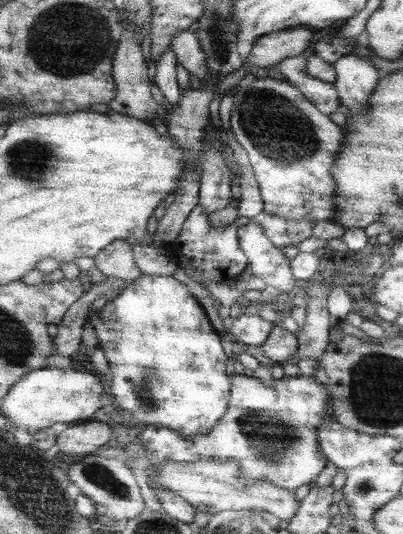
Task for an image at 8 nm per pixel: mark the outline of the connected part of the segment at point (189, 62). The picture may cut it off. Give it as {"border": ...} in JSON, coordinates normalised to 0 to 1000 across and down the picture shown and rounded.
{"border":[[[469,54],[439,62],[429,69],[424,92],[434,97],[442,116],[479,144],[489,144],[506,155],[506,148],[519,137],[519,118],[514,118],[514,101],[499,84],[489,60]]]}

